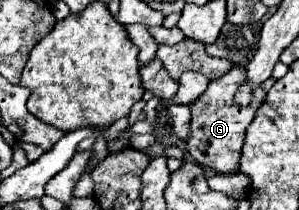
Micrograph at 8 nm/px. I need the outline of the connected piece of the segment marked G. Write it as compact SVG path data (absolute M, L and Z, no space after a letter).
M233 67L227 75L221 79L215 79L209 83L207 91L191 103L191 135L185 141L187 153L203 167L211 167L221 173L237 173L239 171L239 155L245 139L245 129L253 121L257 107L263 103L267 91L275 83L275 79L267 79L261 87L253 91L253 101L249 107L241 109L233 105L233 95L239 89L239 85L245 81L245 69L243 67Z

